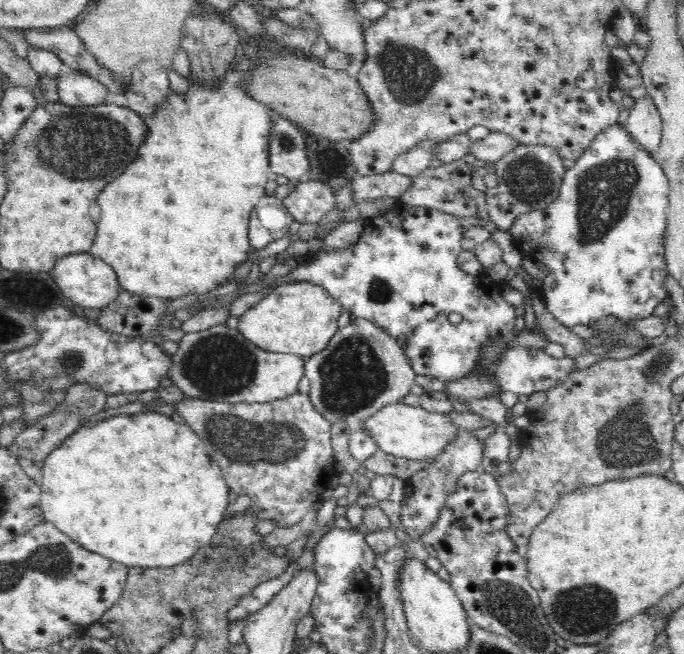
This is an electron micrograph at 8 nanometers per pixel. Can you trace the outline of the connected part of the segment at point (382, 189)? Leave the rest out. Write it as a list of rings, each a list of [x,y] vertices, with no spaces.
[[[388,172],[382,175],[356,175],[349,185],[354,204],[380,198],[394,198],[399,201],[401,194],[410,188],[412,178],[398,172]]]

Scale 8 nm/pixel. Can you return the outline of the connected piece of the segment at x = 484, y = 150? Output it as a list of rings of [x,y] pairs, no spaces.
[[[490,131],[483,140],[473,142],[468,150],[477,160],[487,163],[500,161],[507,153],[514,151],[521,143],[510,134]]]

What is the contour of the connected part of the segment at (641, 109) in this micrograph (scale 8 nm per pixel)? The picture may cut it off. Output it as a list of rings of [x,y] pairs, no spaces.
[[[650,95],[635,99],[634,106],[629,111],[626,129],[629,134],[650,150],[658,158],[658,146],[662,138],[663,122],[660,111]]]

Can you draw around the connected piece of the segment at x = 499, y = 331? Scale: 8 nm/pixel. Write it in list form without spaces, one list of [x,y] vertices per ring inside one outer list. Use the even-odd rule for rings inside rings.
[[[476,190],[476,214],[466,218],[454,218],[450,214],[435,209],[410,208],[397,202],[397,205],[388,210],[384,215],[365,221],[363,231],[359,234],[358,240],[355,243],[351,243],[345,249],[319,249],[315,252],[308,252],[303,256],[304,262],[302,264],[298,264],[290,274],[278,276],[278,278],[270,280],[270,284],[266,288],[274,290],[274,288],[278,288],[280,285],[296,282],[306,282],[321,286],[335,301],[339,302],[344,312],[354,314],[354,316],[357,316],[356,318],[361,318],[363,321],[373,322],[378,328],[385,330],[392,338],[395,338],[395,341],[403,350],[403,356],[407,359],[407,363],[411,366],[412,370],[415,370],[416,374],[437,378],[444,383],[477,374],[477,376],[490,377],[490,381],[494,382],[494,385],[497,386],[497,390],[500,390],[500,392],[514,392],[514,394],[518,395],[525,394],[530,396],[533,392],[538,392],[539,390],[547,391],[550,387],[556,386],[558,383],[566,380],[566,377],[574,371],[574,358],[566,356],[561,359],[552,358],[543,349],[532,349],[514,341],[518,334],[514,330],[514,326],[516,326],[516,306],[510,304],[503,297],[502,285],[494,283],[490,278],[487,278],[484,272],[478,276],[467,274],[461,270],[461,266],[458,264],[458,255],[462,249],[462,231],[470,225],[491,226],[490,214],[488,213],[488,208],[486,208],[487,201],[484,200],[484,193]],[[487,349],[498,349],[498,358],[494,358],[494,361],[489,361],[489,358],[485,358],[485,351]]]

